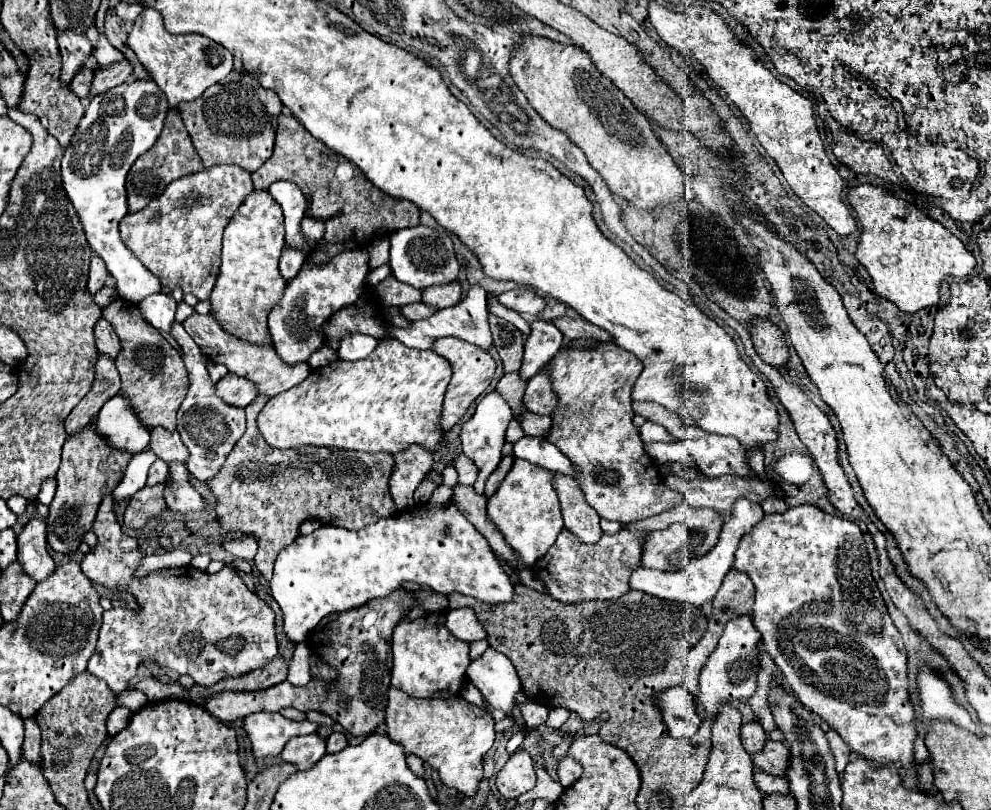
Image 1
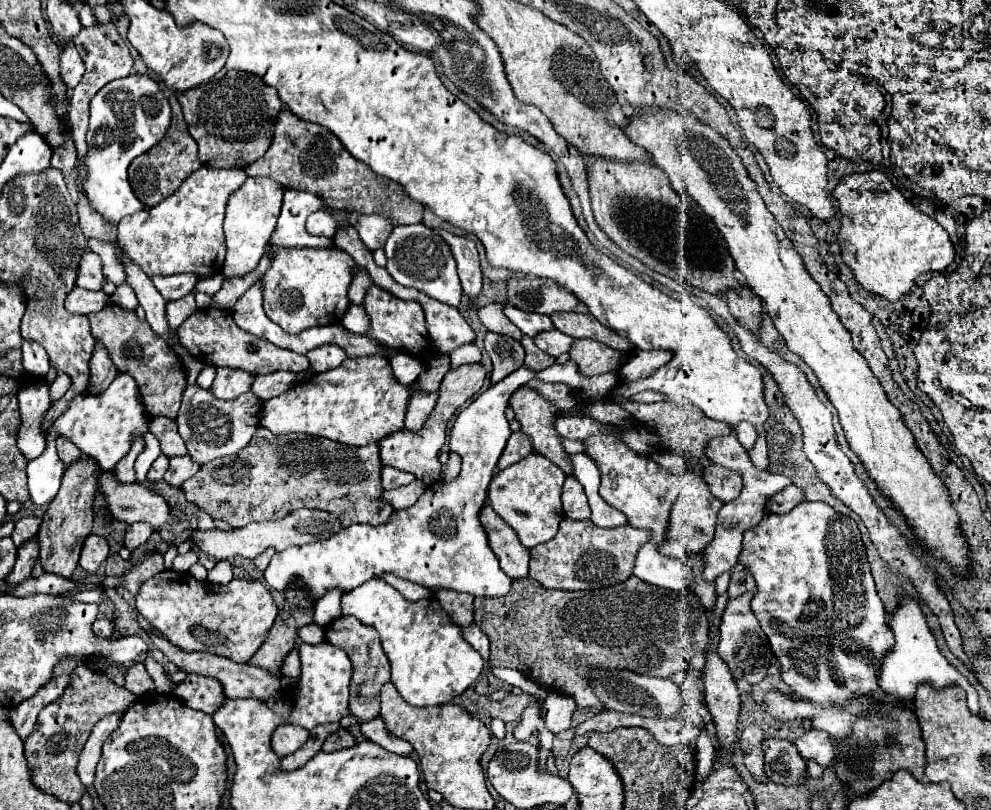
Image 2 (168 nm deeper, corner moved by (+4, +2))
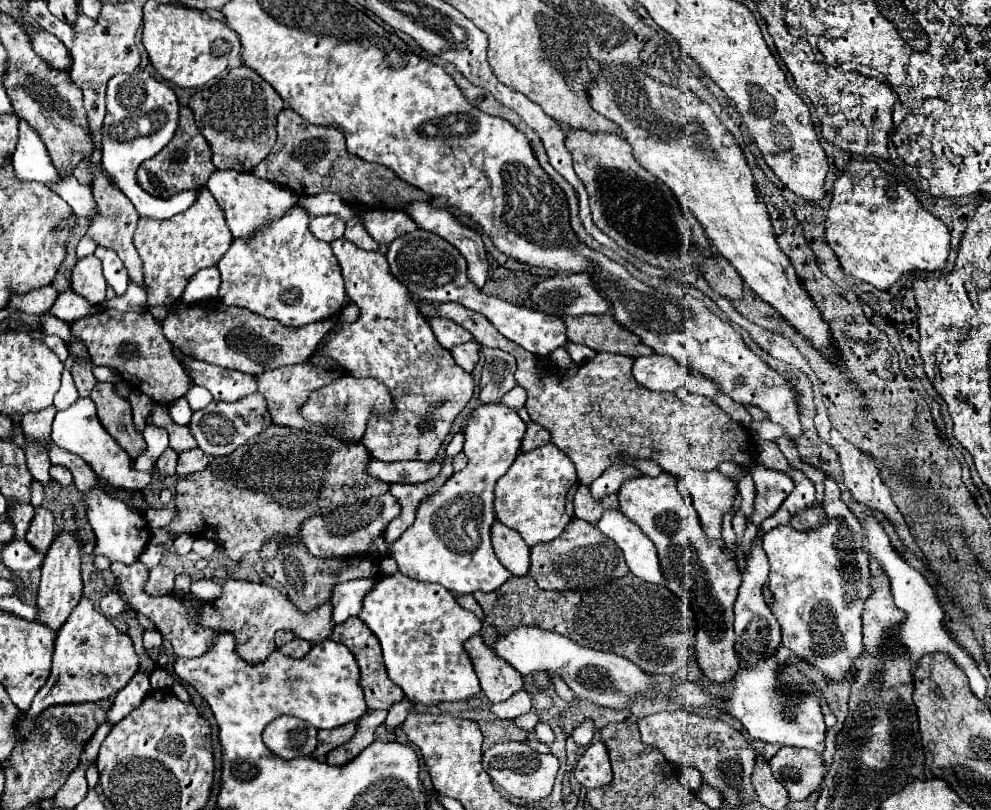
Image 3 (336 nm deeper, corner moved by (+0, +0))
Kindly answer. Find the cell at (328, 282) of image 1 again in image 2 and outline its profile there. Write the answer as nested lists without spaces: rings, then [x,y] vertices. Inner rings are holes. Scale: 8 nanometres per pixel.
[[[337,247],[329,249],[277,249],[273,253],[269,269],[259,277],[263,289],[263,309],[265,315],[281,325],[289,333],[299,333],[301,329],[313,325],[341,323],[349,307],[347,287],[351,283],[353,257]]]

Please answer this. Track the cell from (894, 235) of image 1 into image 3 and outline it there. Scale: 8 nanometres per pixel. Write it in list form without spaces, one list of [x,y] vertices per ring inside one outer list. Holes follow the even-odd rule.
[[[851,161],[843,175],[835,181],[831,209],[825,219],[825,237],[829,247],[835,251],[843,271],[851,277],[875,285],[879,291],[887,291],[905,273],[943,269],[951,251],[947,225],[925,211],[903,183],[891,183],[882,176],[879,166],[870,161]]]

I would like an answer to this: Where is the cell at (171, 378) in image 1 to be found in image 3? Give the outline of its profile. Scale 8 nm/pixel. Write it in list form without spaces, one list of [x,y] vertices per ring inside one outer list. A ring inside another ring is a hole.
[[[101,309],[95,315],[77,319],[71,325],[71,333],[77,335],[89,349],[95,365],[105,365],[123,375],[133,391],[141,391],[153,399],[153,403],[169,405],[187,393],[189,381],[183,365],[173,357],[171,343],[161,331],[149,311],[143,313],[121,313],[115,309]]]

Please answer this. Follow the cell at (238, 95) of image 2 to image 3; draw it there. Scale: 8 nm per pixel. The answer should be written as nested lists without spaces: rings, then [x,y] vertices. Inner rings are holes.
[[[243,65],[231,69],[215,85],[199,89],[189,101],[189,109],[197,119],[197,127],[211,147],[213,165],[217,169],[233,169],[243,173],[259,165],[273,149],[277,139],[277,115],[283,111],[283,107],[285,103],[277,91],[253,69]]]

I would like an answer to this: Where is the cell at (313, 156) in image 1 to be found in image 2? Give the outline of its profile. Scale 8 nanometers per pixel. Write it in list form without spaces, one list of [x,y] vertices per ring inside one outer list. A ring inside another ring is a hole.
[[[287,109],[275,121],[271,147],[245,173],[249,177],[271,177],[287,189],[315,193],[329,209],[351,209],[365,215],[377,213],[389,217],[393,225],[413,225],[423,217],[423,205],[413,201],[399,183],[373,173],[365,163],[357,161],[329,129],[303,121]]]

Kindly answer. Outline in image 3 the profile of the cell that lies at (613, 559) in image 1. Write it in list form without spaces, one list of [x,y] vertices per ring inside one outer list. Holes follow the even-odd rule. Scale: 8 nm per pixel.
[[[573,519],[553,543],[539,543],[531,549],[529,575],[539,589],[591,589],[627,575],[627,563],[621,549],[607,539],[593,523]]]

